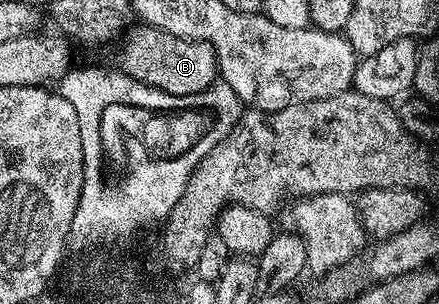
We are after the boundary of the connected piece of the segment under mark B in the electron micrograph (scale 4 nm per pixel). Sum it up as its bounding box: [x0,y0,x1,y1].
[118,22,217,96]

